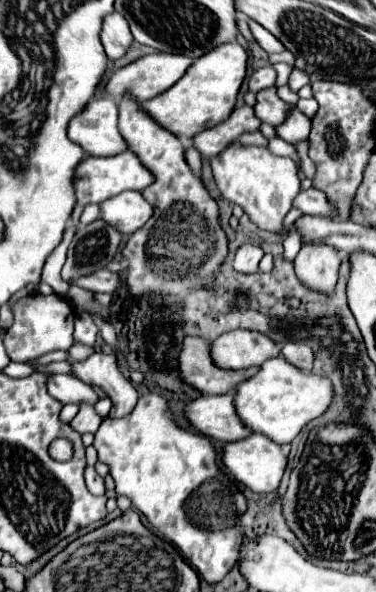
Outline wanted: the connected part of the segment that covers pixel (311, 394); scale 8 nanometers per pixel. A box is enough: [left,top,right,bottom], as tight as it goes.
[236,355,334,443]

